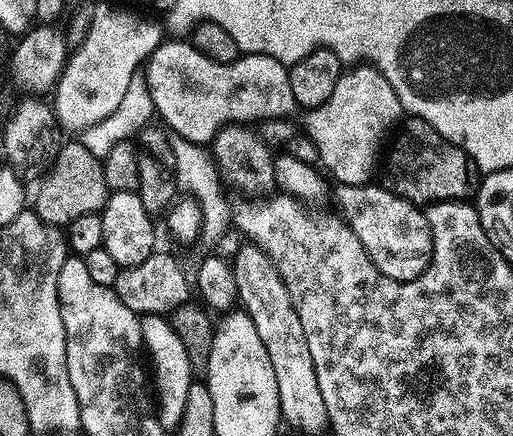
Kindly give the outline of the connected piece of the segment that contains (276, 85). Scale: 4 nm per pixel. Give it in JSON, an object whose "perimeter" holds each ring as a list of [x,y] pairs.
{"perimeter":[[[167,39],[152,51],[151,56],[145,62],[145,71],[146,69],[147,86],[145,86],[145,92],[150,97],[150,104],[153,106],[154,112],[156,114],[159,112],[160,115],[163,116],[164,123],[168,125],[166,128],[170,130],[170,132],[181,135],[185,139],[189,139],[198,145],[206,146],[227,125],[247,125],[248,123],[260,123],[262,121],[290,118],[292,116],[291,109],[294,110],[296,108],[296,103],[291,94],[291,88],[289,87],[288,66],[282,65],[281,62],[277,59],[273,59],[269,55],[248,53],[246,55],[240,55],[236,61],[229,63],[228,65],[225,63],[213,63],[213,59],[205,59],[205,55],[201,55],[201,51],[194,49],[194,47],[191,46],[190,40]]]}

